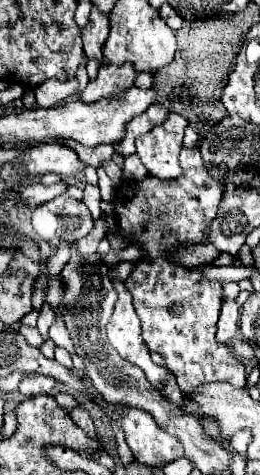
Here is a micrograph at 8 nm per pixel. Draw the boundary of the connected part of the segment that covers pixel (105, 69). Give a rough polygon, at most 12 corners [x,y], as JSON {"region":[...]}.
{"region":[[103,64],[81,92],[81,102],[97,102],[133,86],[135,68]]}

